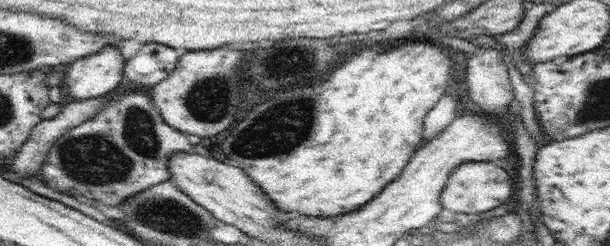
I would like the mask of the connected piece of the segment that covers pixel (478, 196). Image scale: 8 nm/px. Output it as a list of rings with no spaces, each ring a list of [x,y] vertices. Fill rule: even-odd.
[[[463,162],[451,171],[449,180],[441,191],[441,206],[454,214],[464,212],[471,217],[501,206],[513,192],[513,180],[507,171],[495,164]]]

